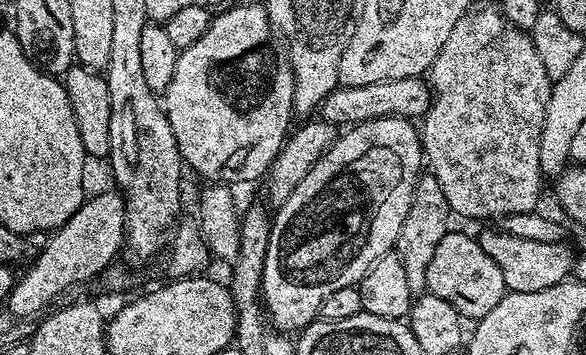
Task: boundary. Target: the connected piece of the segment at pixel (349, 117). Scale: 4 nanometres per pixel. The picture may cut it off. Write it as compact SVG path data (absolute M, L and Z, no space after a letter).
M422 77L391 78L387 82L367 82L367 86L338 86L321 103L319 116L334 126L352 126L384 116L398 116L404 120L416 121L428 112L430 103L431 88Z

